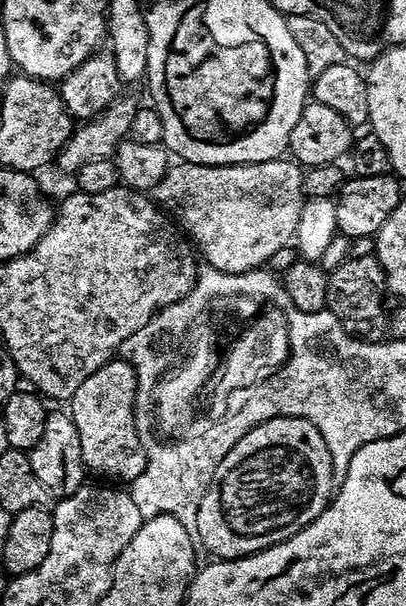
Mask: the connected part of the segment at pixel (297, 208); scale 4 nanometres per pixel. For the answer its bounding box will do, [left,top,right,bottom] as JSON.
[156,157,304,273]

